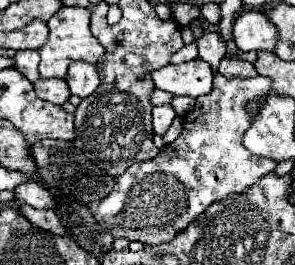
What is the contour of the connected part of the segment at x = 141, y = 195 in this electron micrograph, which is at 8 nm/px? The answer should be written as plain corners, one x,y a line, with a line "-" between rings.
215,74
213,90
205,96
195,98
195,108
187,116
183,116
183,132
179,134
179,138
163,146
161,152
155,156
155,160
129,166
127,172
117,178
117,184
107,198
89,204
95,220
107,226
107,230
111,230
111,236
115,238
127,238
131,242
137,240
145,246
171,242
179,232
183,232
183,228
187,228
199,214
203,214
209,204
227,198
229,194
245,192
265,174
273,172
277,166
273,160
257,158
241,144
241,138
245,130
251,126
255,116
253,112
247,110
247,106
251,102
263,104
269,90
271,90
271,80
267,80
265,76
225,78
221,74

